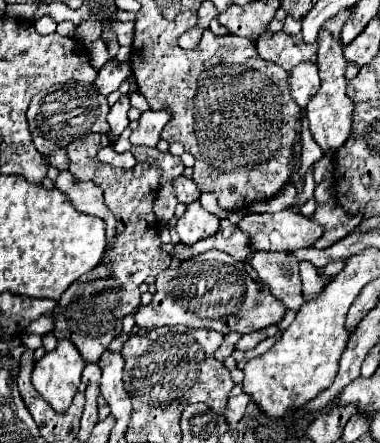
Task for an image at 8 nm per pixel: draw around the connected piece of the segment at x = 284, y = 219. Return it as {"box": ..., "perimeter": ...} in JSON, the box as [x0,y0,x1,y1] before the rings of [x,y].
{"box":[239,210,323,252],"perimeter":[[[289,210],[277,214],[247,214],[239,222],[239,228],[251,234],[251,244],[263,252],[307,248],[323,236],[323,226]]]}

